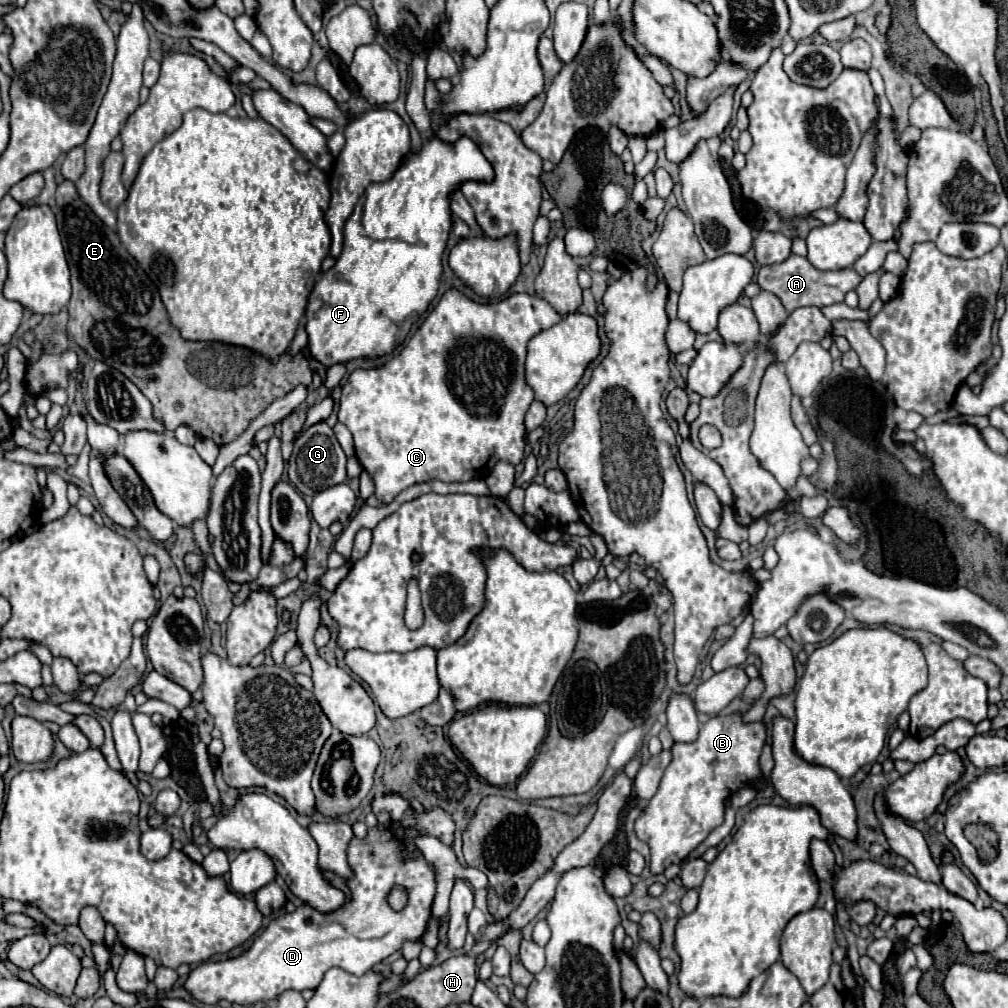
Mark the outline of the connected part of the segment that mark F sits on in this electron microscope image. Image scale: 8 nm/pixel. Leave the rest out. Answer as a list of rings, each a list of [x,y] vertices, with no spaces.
[[[433,136],[423,142],[419,154],[407,156],[391,180],[369,184],[345,224],[343,252],[337,258],[337,264],[321,276],[309,294],[305,310],[309,354],[327,368],[355,358],[381,358],[391,354],[407,338],[417,316],[421,316],[437,296],[443,272],[441,258],[451,230],[447,194],[465,180],[491,178],[491,164],[469,138],[461,138],[457,144],[445,144]]]

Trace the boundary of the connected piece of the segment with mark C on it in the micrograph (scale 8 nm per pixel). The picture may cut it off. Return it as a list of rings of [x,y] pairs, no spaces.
[[[451,288],[447,290],[439,304],[433,308],[433,312],[425,318],[425,322],[419,326],[419,330],[411,336],[407,346],[401,350],[399,356],[391,358],[381,370],[355,370],[347,382],[341,388],[341,400],[339,400],[339,422],[343,422],[349,432],[353,434],[355,440],[355,454],[361,462],[361,466],[371,474],[375,480],[375,496],[383,504],[391,504],[399,492],[405,488],[419,484],[419,482],[429,482],[429,480],[441,480],[441,482],[467,482],[473,478],[487,478],[487,474],[493,470],[489,466],[495,466],[497,462],[509,462],[509,464],[519,464],[525,458],[525,438],[527,438],[527,428],[525,428],[525,414],[535,400],[533,388],[525,380],[525,356],[527,356],[527,344],[533,336],[537,336],[543,330],[549,330],[561,320],[561,316],[549,306],[549,302],[541,300],[539,296],[529,296],[529,294],[511,294],[507,300],[499,300],[495,304],[477,304],[463,292]]]

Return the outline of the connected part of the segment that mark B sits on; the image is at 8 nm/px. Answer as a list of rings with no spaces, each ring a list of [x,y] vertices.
[[[743,712],[713,716],[707,720],[695,742],[675,742],[673,760],[663,774],[657,794],[649,800],[645,814],[635,822],[637,838],[651,848],[651,872],[663,874],[669,864],[681,864],[705,838],[723,824],[727,800],[741,788],[765,788],[767,780],[759,770],[759,754],[765,746],[767,728],[763,722],[743,722]]]

